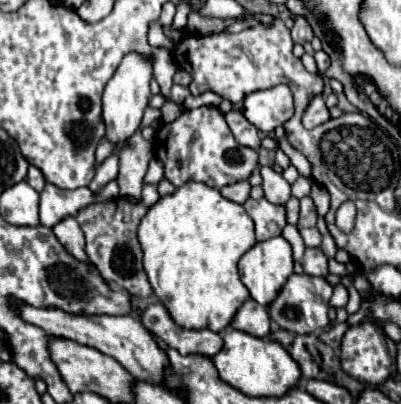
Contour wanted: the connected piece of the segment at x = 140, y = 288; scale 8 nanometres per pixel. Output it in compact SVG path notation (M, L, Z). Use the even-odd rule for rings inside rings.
M115 198L109 204L91 204L77 214L77 222L87 240L87 256L91 264L101 272L103 280L115 290L127 290L135 298L147 298L153 290L143 270L143 252L137 240L137 228L147 208L143 204L129 204L127 200Z

